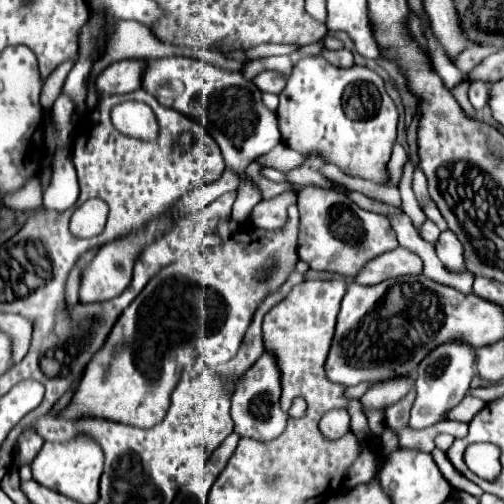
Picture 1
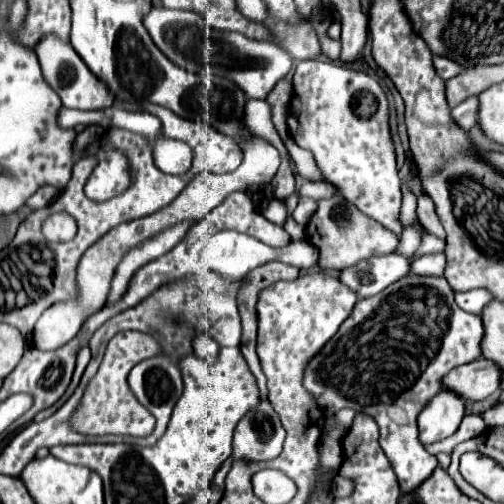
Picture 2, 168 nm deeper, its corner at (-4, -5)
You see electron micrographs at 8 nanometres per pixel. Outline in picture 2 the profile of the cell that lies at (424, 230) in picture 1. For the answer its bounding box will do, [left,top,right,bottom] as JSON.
[397,223,427,257]

